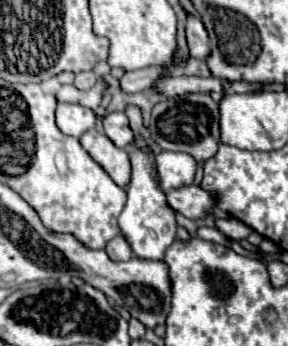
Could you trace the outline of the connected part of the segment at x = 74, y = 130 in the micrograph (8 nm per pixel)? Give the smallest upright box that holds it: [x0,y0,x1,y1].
[56,102,96,136]

